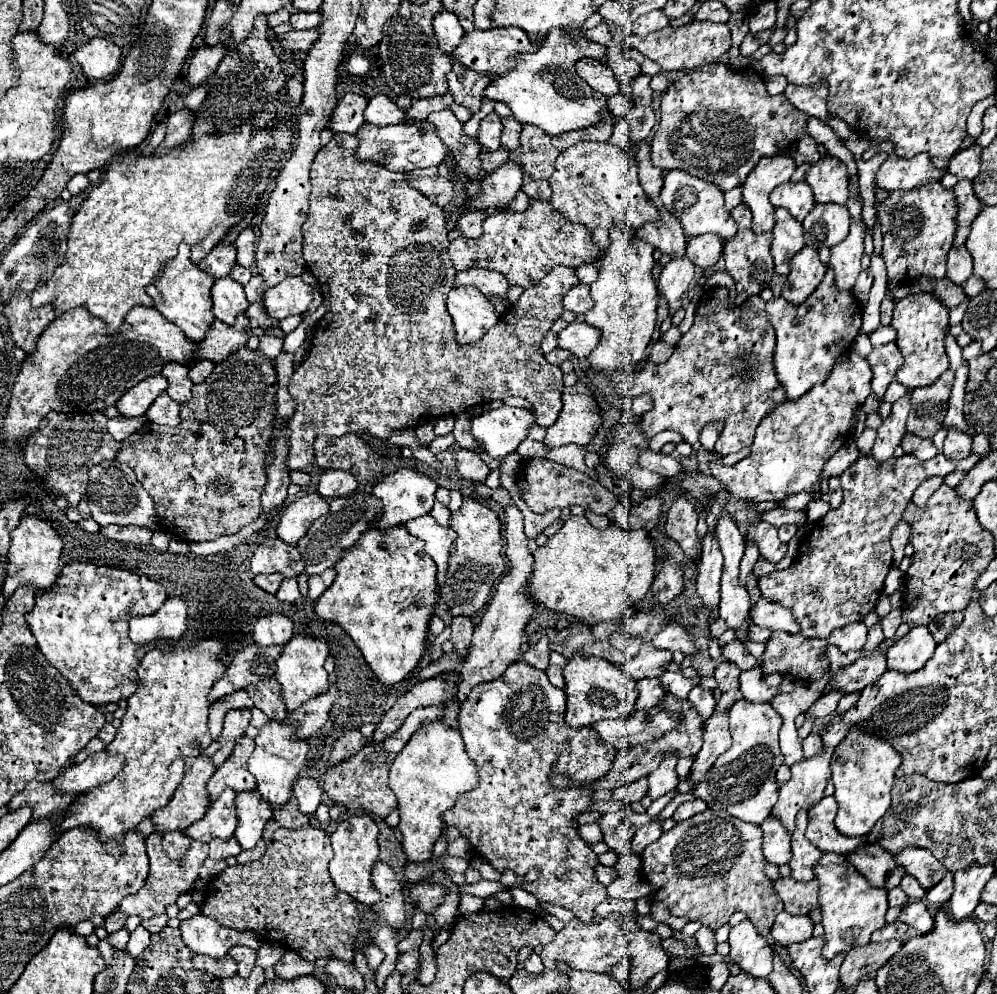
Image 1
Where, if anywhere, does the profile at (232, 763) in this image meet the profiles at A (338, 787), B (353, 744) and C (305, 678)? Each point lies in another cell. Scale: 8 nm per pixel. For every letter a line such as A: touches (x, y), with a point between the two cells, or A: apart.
A: apart
B: apart
C: apart

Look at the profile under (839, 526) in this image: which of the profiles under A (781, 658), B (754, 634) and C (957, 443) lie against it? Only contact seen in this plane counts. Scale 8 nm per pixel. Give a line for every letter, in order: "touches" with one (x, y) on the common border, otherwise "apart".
A: touches (812, 638)
B: apart
C: touches (952, 459)

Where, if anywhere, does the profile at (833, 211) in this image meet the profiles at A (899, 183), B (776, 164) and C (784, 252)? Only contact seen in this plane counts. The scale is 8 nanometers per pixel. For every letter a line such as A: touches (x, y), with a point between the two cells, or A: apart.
A: apart
B: apart
C: touches (803, 234)

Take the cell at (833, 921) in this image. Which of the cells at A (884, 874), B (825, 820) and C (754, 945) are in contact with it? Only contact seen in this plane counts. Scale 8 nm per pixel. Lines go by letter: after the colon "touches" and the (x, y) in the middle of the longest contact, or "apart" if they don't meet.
A: touches (864, 875)
B: touches (835, 853)
C: apart

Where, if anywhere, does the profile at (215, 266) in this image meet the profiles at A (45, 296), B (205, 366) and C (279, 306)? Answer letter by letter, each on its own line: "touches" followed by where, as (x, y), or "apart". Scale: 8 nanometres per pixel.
A: touches (208, 253)
B: apart
C: apart

